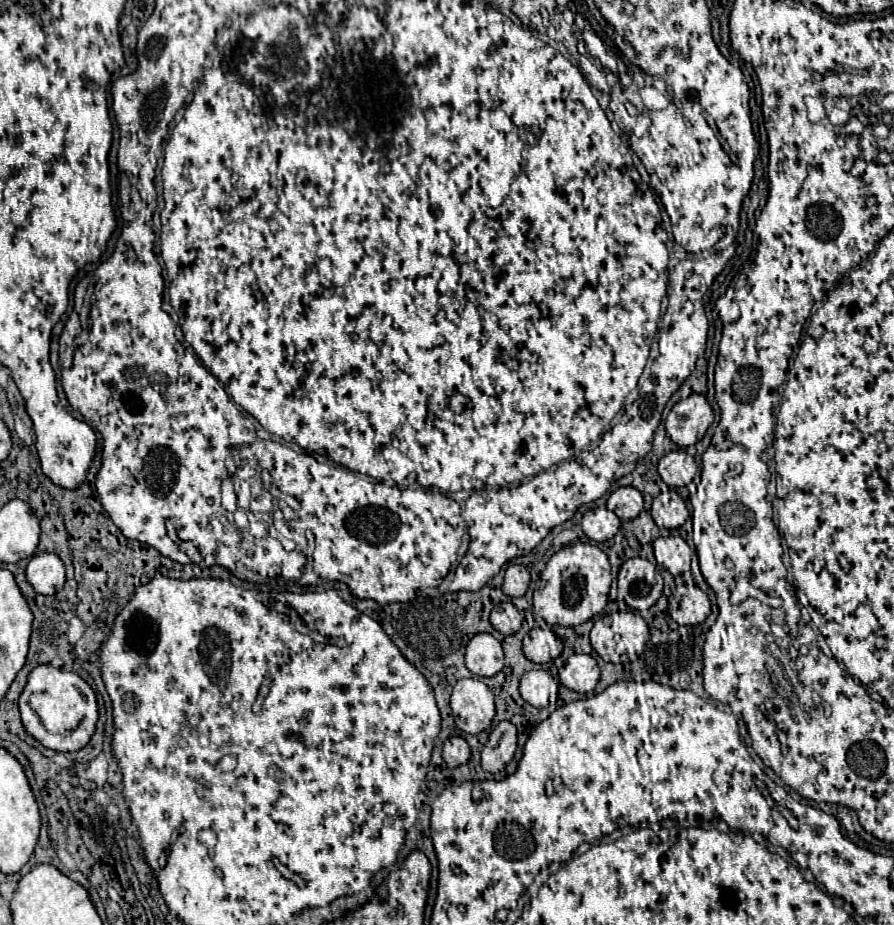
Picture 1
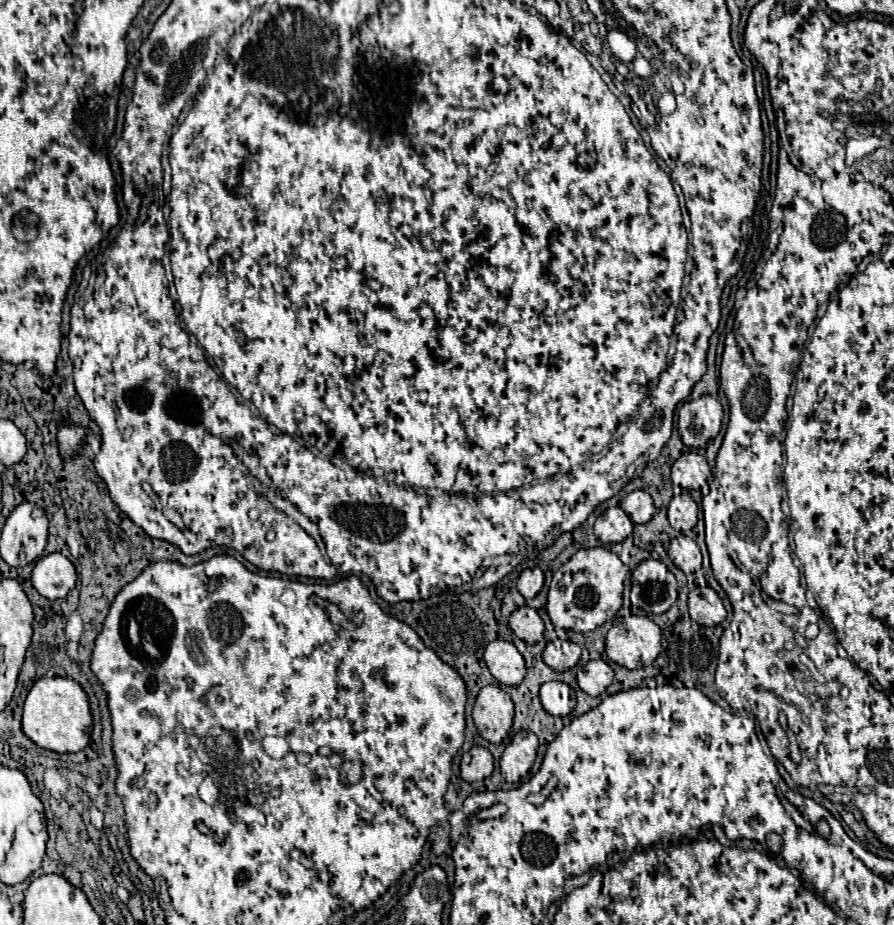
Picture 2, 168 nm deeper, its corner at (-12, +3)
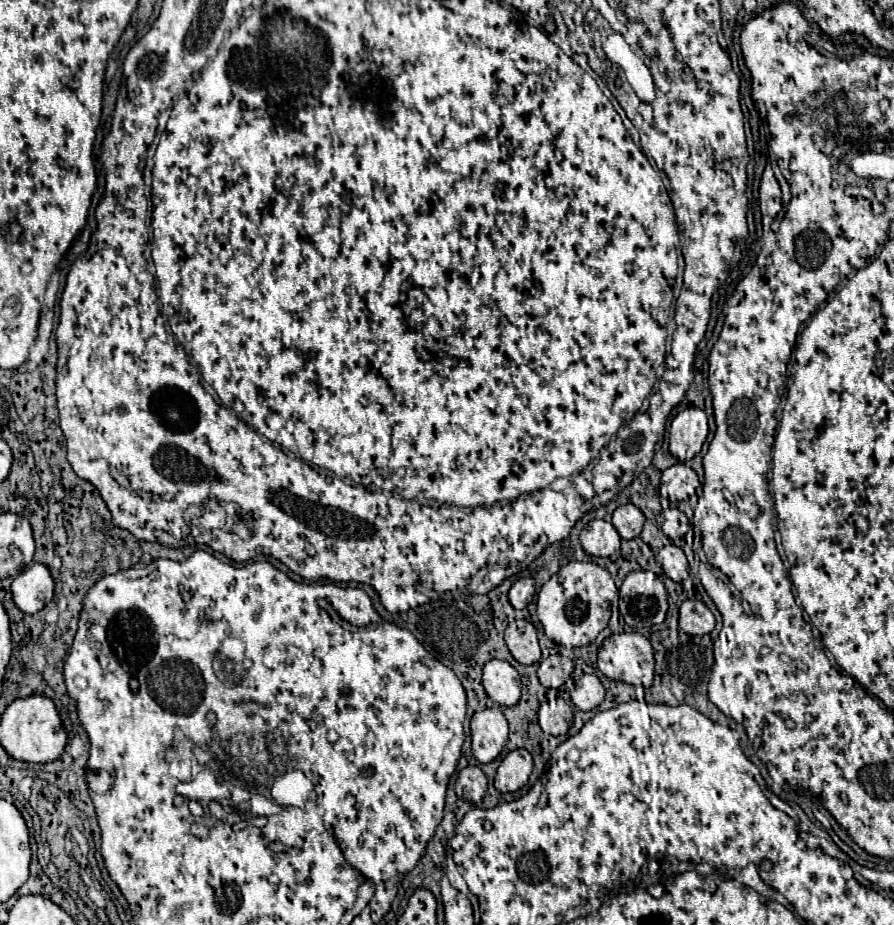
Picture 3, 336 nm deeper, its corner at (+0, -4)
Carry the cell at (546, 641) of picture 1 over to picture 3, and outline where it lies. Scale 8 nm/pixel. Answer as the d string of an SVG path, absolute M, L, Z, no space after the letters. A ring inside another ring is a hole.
M555 654L539 662L537 676L539 676L543 686L559 688L569 678L571 670L573 670L573 662L569 658L565 658L565 656Z

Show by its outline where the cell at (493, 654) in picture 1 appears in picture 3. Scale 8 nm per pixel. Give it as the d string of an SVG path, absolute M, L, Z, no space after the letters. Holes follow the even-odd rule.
M489 660L489 664L485 664L483 686L489 698L501 706L513 706L519 702L521 678L507 660Z

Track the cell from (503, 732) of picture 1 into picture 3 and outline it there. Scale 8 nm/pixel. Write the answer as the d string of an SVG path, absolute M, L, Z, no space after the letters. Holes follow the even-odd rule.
M515 748L511 750L499 764L497 772L495 772L495 788L497 792L505 794L505 792L515 792L521 786L527 784L529 774L533 768L533 760L531 754L525 752L523 748Z

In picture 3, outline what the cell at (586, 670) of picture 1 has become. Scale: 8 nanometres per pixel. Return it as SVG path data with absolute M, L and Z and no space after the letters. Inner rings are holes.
M583 674L575 680L575 686L571 690L571 702L579 710L583 712L593 710L603 702L603 698L605 698L605 688L595 674Z

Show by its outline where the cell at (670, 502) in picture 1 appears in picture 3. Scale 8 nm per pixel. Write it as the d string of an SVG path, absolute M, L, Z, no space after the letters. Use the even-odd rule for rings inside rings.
M669 507L664 510L659 520L661 520L661 530L672 541L683 537L691 526L686 515L677 507Z

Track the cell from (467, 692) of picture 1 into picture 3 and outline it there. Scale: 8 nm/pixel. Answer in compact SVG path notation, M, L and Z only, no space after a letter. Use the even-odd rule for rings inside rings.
M485 708L471 718L473 754L479 762L491 762L507 742L507 720L499 708Z

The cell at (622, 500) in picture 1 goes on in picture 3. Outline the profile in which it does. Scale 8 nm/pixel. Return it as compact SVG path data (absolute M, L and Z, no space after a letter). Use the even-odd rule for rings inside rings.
M635 504L619 506L613 512L613 526L617 528L621 538L627 538L627 540L637 538L643 530L643 522L645 522L645 516Z

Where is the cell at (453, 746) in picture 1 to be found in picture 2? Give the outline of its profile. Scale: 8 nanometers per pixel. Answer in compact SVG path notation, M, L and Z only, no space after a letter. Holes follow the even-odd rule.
M471 747L461 759L461 777L467 783L485 781L493 773L493 755L485 747Z

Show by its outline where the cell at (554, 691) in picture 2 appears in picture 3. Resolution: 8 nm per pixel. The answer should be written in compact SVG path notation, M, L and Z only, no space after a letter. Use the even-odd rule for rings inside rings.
M555 698L551 702L541 704L537 718L539 718L543 732L553 734L553 736L567 734L571 722L573 722L573 706L569 706L563 698Z

